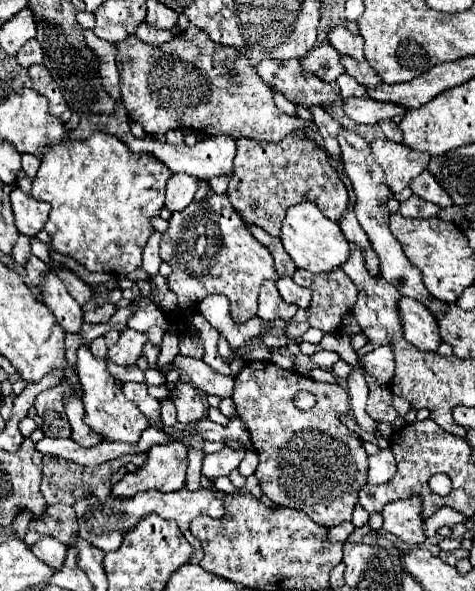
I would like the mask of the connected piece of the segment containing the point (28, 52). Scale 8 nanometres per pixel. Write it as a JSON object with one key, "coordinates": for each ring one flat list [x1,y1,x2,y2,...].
{"coordinates":[[33,38,33,40,27,40,23,44,23,48,17,52,17,64,21,68,29,68,31,64,41,64,43,62,43,52,41,52,41,46,39,42]]}

